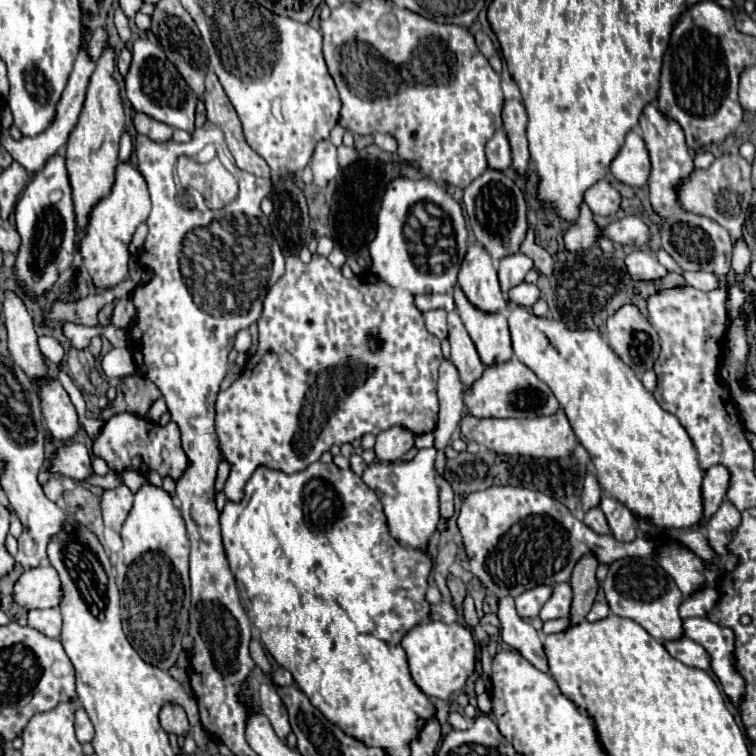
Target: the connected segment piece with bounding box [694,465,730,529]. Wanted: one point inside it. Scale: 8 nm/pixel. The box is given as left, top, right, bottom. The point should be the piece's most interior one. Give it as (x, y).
(715, 483)

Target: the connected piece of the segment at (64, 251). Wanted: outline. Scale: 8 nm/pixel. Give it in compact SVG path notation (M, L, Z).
M62 155L50 157L44 169L30 179L16 203L14 217L16 229L22 237L22 247L16 255L16 275L30 295L42 295L44 291L52 289L58 275L72 265L76 255L78 225L72 205L72 187L68 181L66 159Z

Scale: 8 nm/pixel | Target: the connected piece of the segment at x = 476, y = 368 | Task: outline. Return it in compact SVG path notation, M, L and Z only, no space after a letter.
M456 311L448 313L448 341L452 347L450 361L456 365L456 369L460 373L460 381L464 381L464 391L468 391L472 387L472 383L482 377L484 365Z

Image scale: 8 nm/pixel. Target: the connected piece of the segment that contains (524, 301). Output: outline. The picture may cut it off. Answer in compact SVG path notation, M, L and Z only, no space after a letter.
M520 283L508 291L508 299L522 307L532 307L538 297L540 297L540 289L532 283Z

